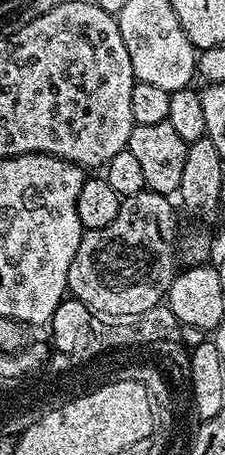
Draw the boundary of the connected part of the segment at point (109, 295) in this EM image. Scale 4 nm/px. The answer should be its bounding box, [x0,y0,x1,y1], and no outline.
[68,189,178,316]

